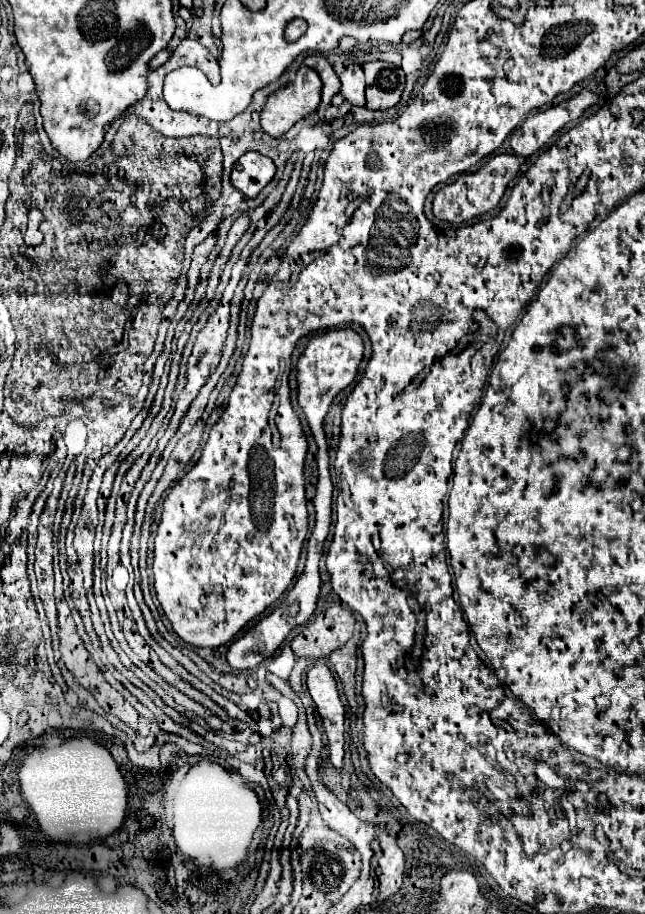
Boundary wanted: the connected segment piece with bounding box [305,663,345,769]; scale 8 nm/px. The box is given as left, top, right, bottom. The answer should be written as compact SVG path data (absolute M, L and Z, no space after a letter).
M315 663L305 677L307 691L321 715L327 743L329 743L329 761L335 769L343 765L343 745L345 745L345 707L337 695L337 683L325 663Z

